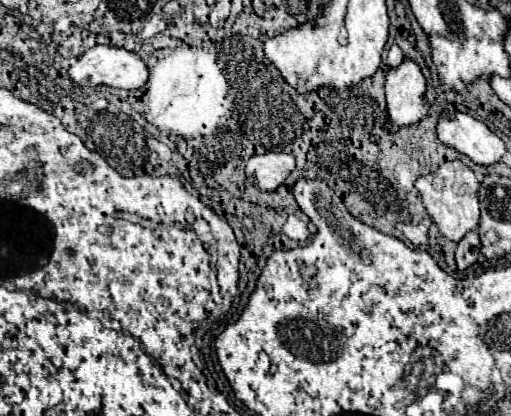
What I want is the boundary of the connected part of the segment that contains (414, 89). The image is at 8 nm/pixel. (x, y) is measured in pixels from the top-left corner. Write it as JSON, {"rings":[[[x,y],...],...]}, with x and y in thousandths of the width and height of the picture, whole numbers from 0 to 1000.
{"rings":[[[791,147],[755,180],[755,315],[771,320],[787,305],[826,291],[838,272],[830,238],[834,190],[810,147]]]}

